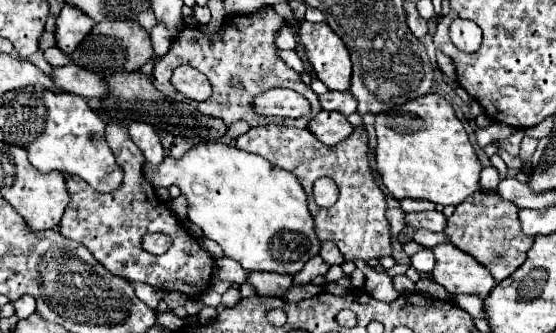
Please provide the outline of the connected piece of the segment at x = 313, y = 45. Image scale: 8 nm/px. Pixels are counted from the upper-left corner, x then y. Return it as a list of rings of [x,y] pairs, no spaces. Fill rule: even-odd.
[[[301,22],[299,36],[315,76],[329,90],[349,90],[351,60],[341,38],[325,22]]]

